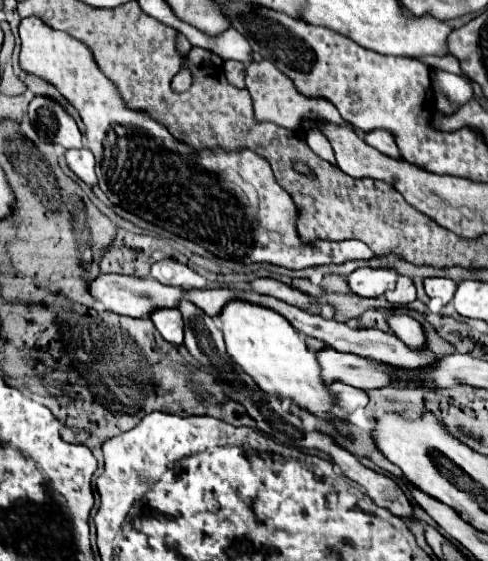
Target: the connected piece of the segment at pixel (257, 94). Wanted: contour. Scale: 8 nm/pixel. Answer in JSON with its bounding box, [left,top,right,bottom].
[245,53,347,131]

